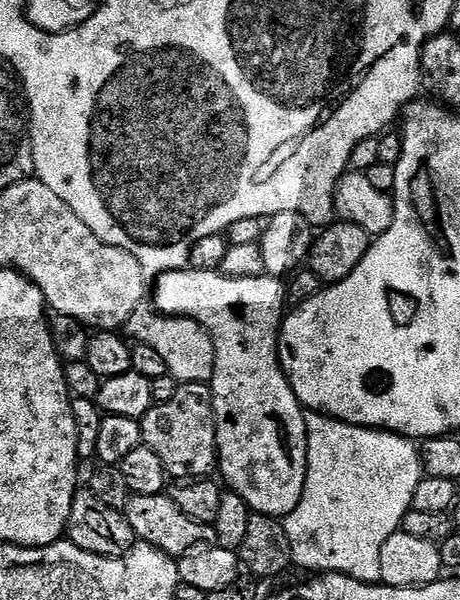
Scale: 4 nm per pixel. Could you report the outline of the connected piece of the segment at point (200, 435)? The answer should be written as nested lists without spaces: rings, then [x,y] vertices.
[[[186,383],[167,401],[159,400],[151,405],[142,418],[141,444],[156,453],[165,472],[174,479],[206,479],[216,465],[212,452],[212,433],[208,426],[212,421],[208,389],[202,383]]]

